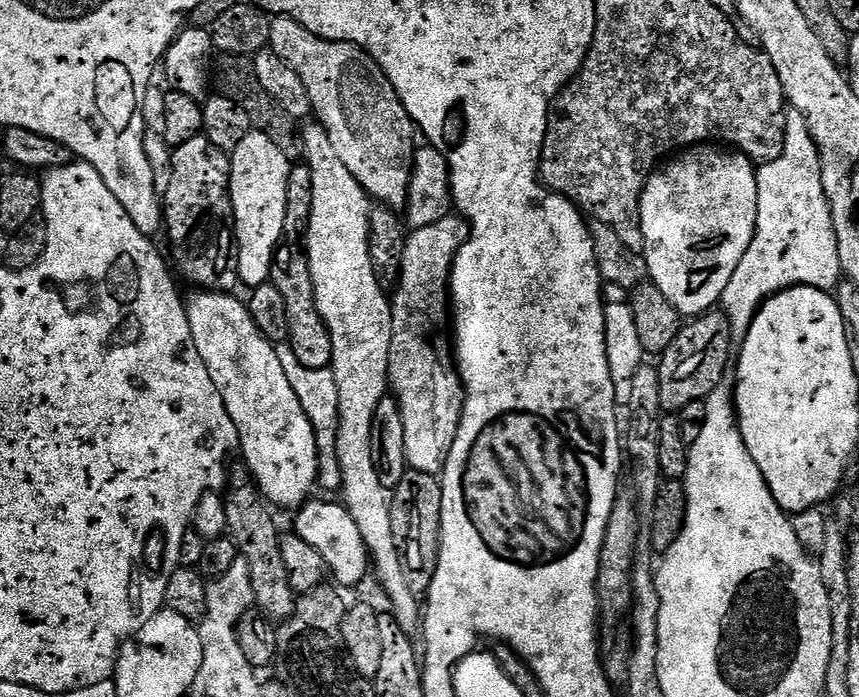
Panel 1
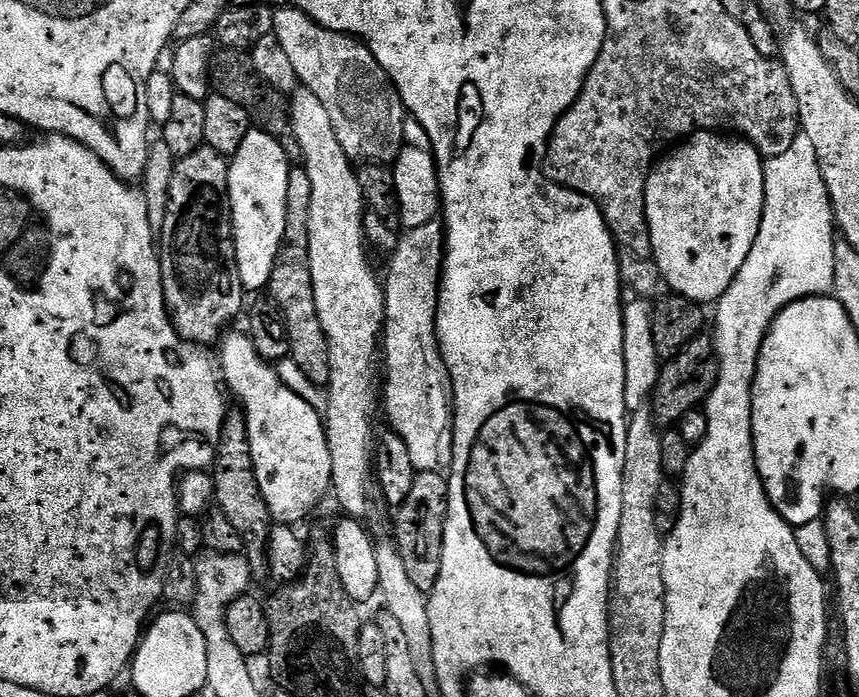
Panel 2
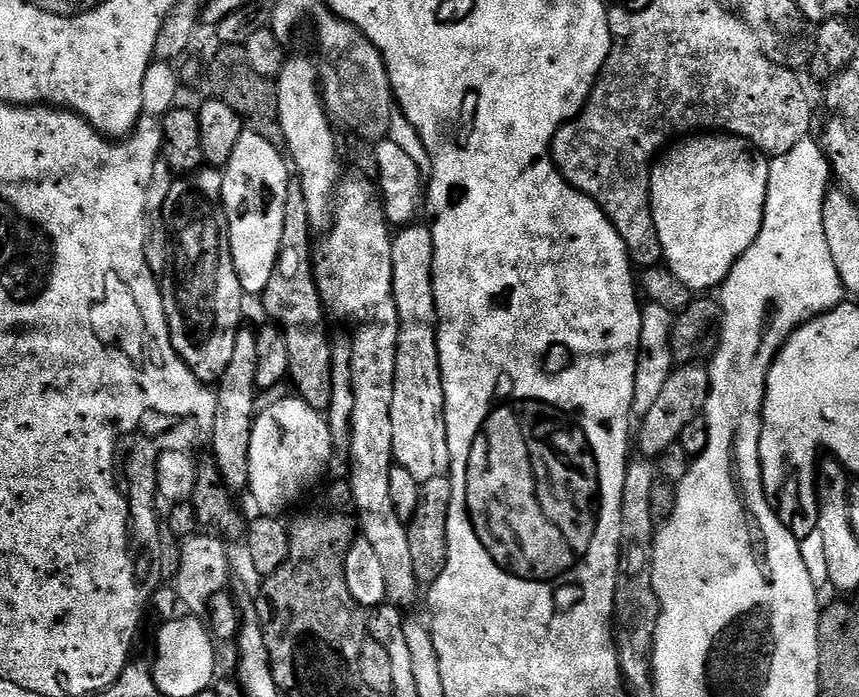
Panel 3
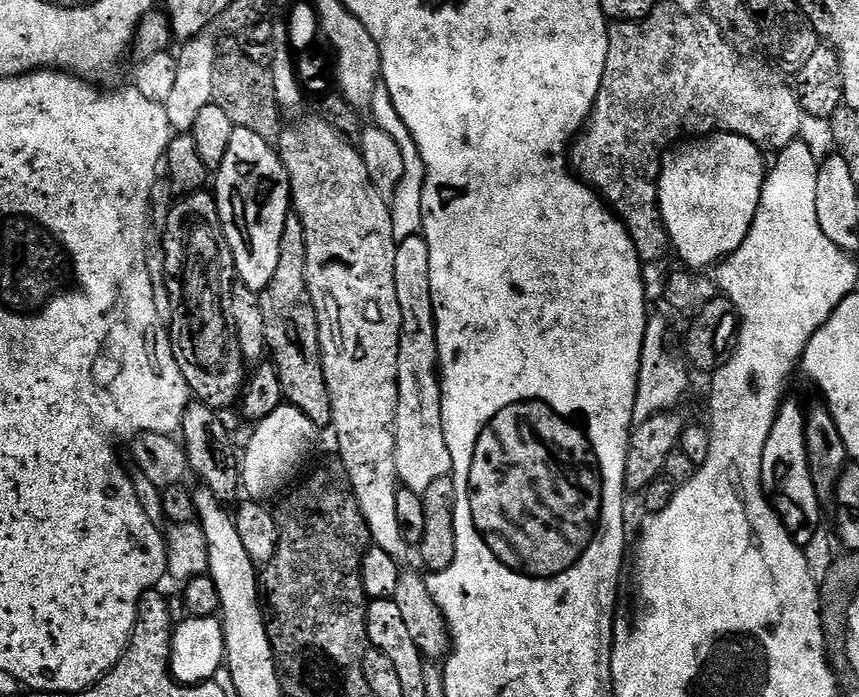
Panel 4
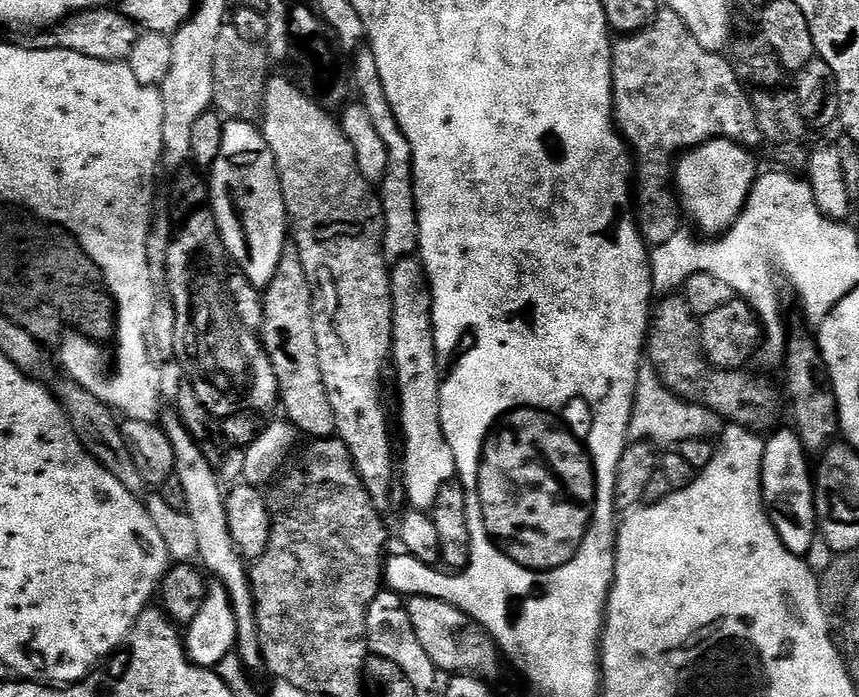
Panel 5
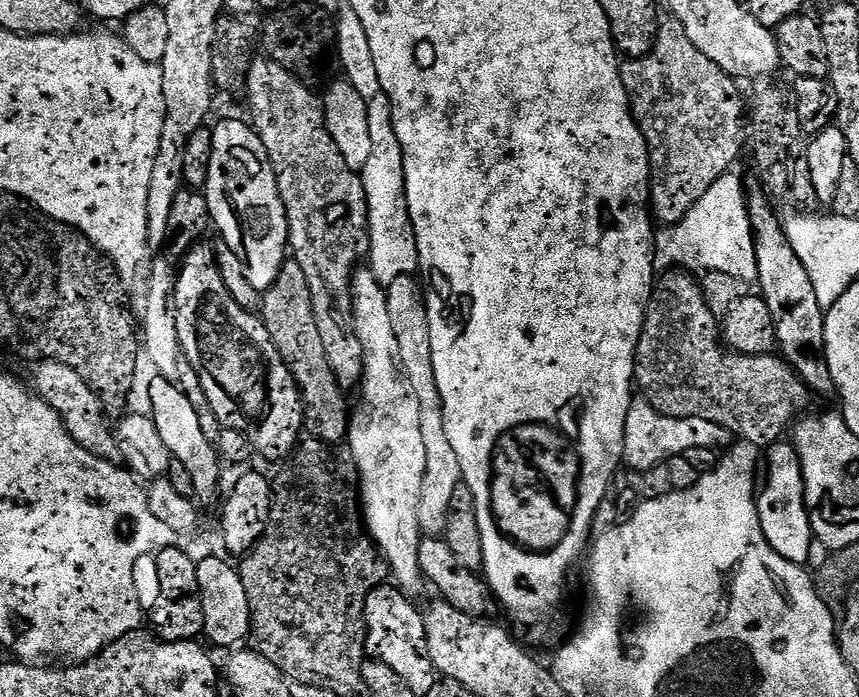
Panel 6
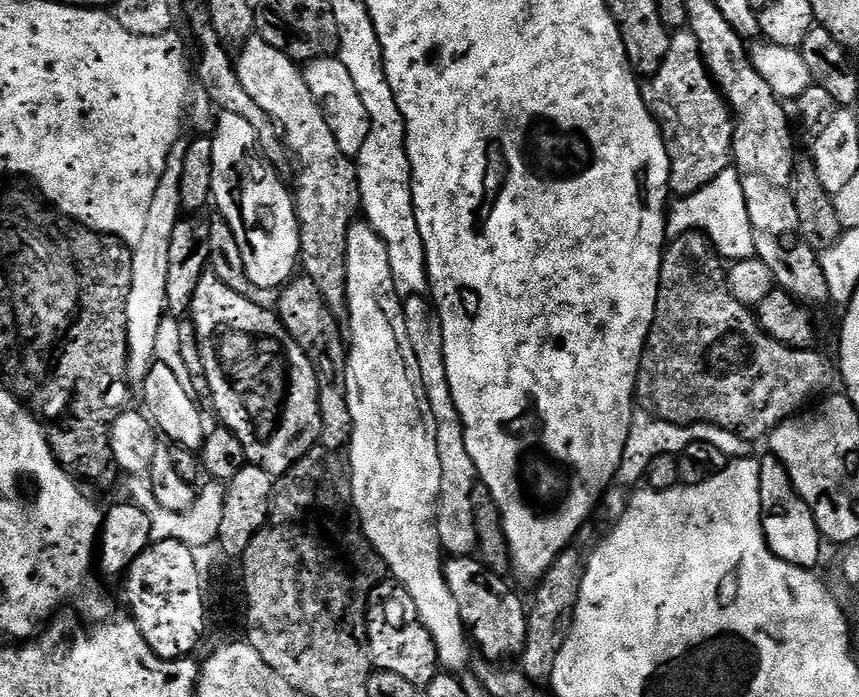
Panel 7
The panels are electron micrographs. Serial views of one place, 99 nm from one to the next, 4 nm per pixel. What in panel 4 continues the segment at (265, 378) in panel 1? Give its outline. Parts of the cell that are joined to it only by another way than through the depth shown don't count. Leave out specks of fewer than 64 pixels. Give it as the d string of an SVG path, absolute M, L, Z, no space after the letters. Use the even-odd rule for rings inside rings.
M287 402L281 404L265 420L259 421L254 427L250 446L242 452L244 460L242 459L240 483L243 495L252 502L268 502L271 496L279 497L297 479L296 471L307 462L308 455L316 444L316 435L316 424L310 422L310 418L302 414L302 410Z

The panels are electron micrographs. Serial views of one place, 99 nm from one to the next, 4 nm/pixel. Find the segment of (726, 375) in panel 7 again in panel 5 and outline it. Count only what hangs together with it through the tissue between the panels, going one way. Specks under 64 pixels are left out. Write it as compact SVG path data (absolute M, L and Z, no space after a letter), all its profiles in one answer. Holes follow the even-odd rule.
M679 295L668 296L655 305L648 326L646 356L660 381L676 396L717 412L728 424L751 428L761 434L779 425L776 423L780 420L781 393L780 396L776 393L775 386L766 377L748 372L752 370L715 368L704 356L700 345L697 317Z

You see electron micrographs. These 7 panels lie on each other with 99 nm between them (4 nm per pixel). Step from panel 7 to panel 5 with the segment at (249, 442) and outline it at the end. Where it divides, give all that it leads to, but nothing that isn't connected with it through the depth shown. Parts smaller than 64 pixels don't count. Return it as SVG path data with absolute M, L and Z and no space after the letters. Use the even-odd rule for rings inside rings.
M211 211L193 212L175 229L169 246L168 280L170 294L177 314L176 333L174 334L173 353L180 359L180 364L189 372L190 383L202 406L212 418L238 416L241 414L261 414L277 407L280 391L274 366L266 354L261 337L251 332L236 317L232 300L228 296L229 273L224 272L226 249L220 236L220 227Z

